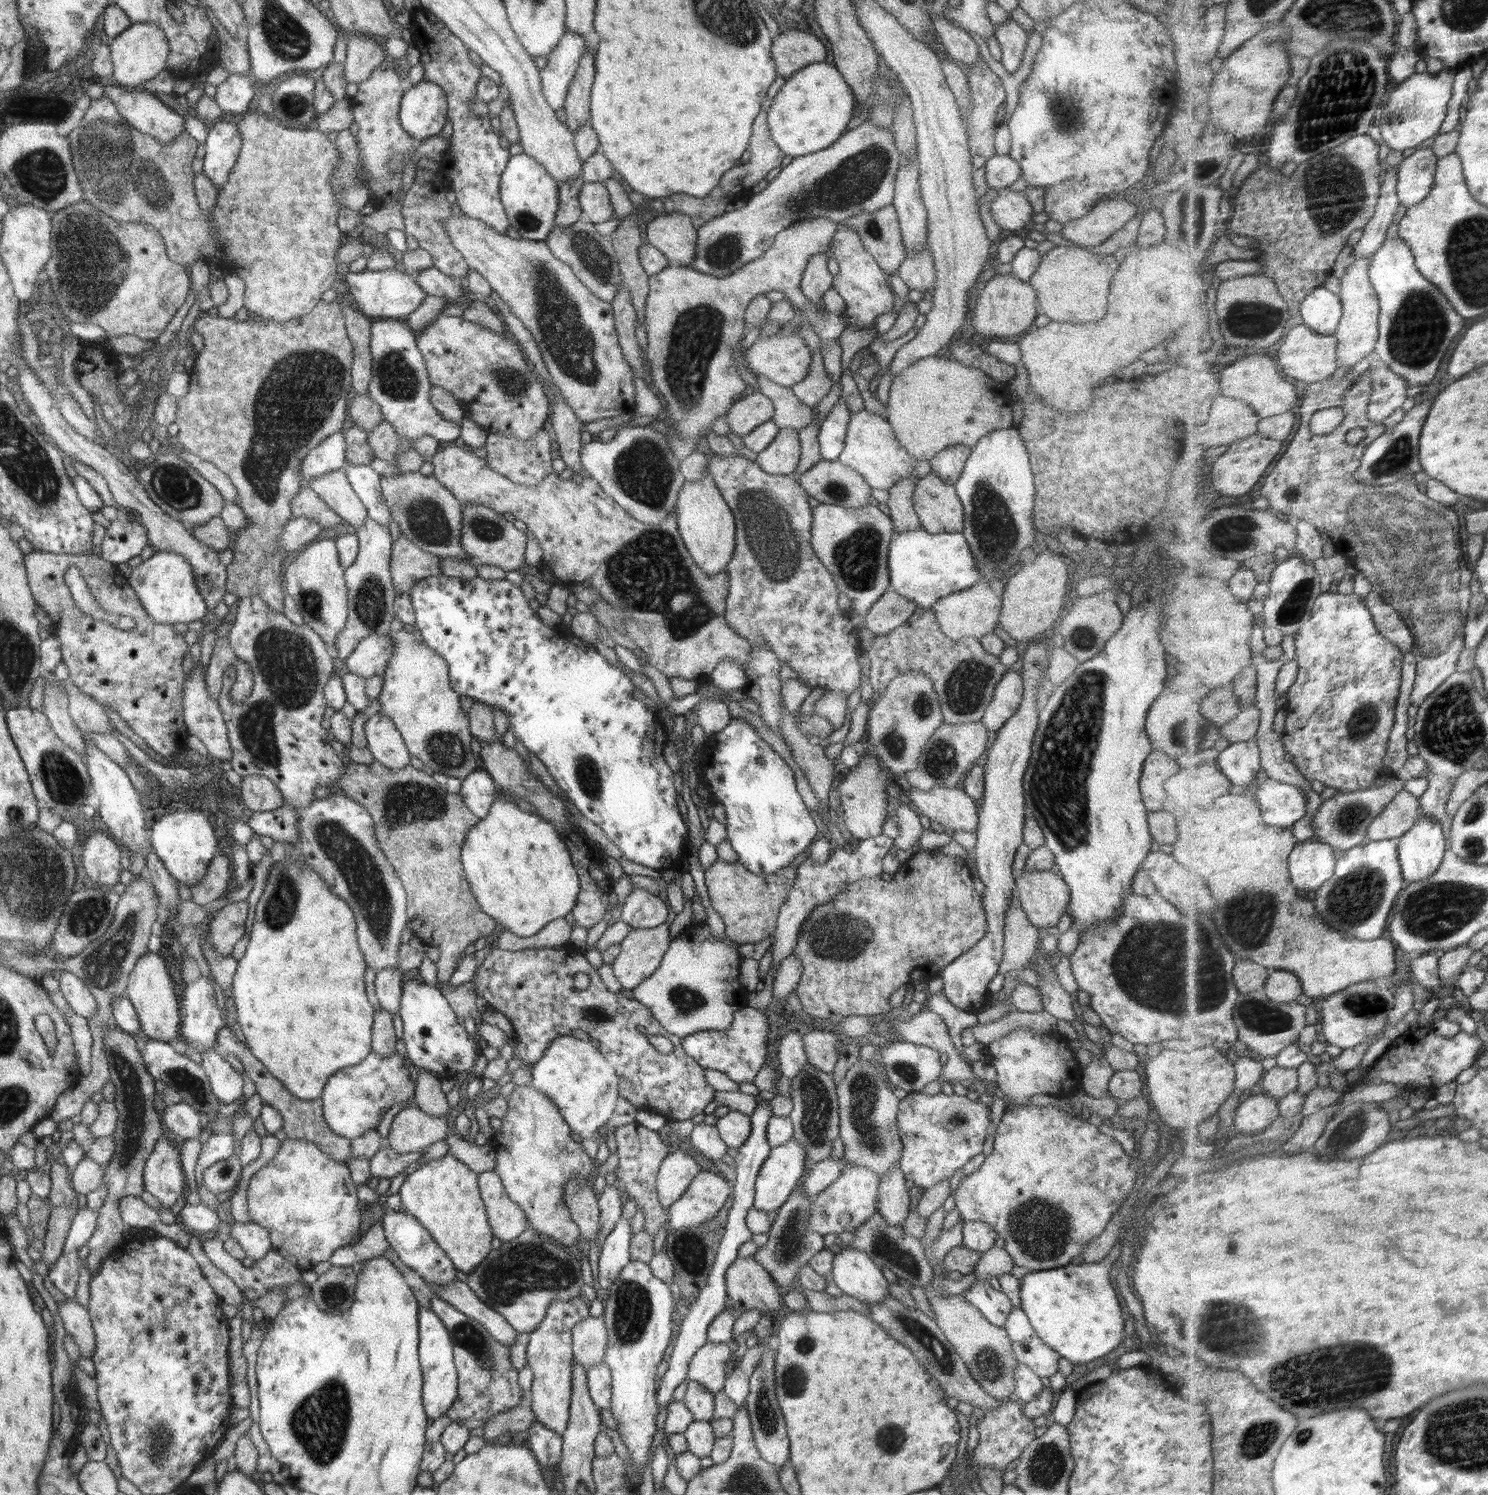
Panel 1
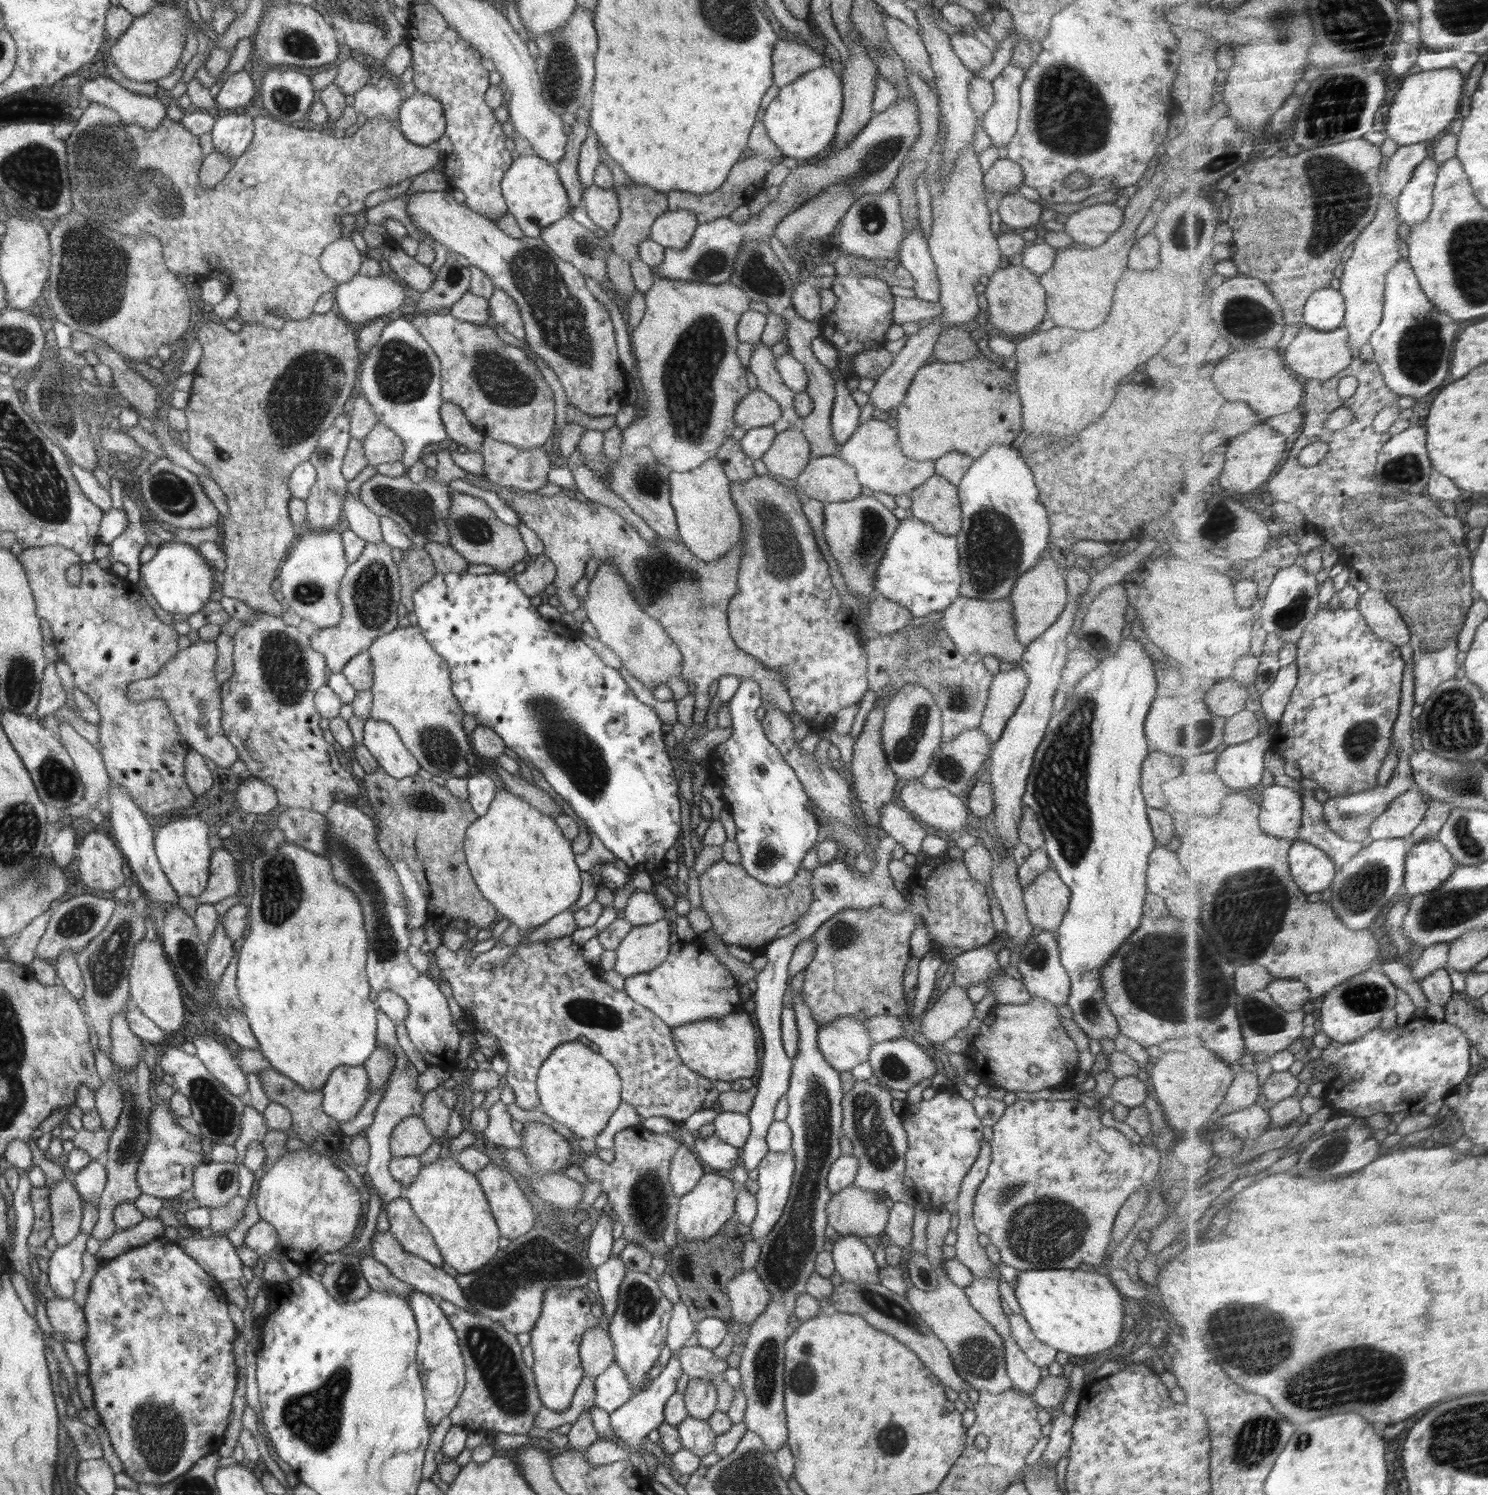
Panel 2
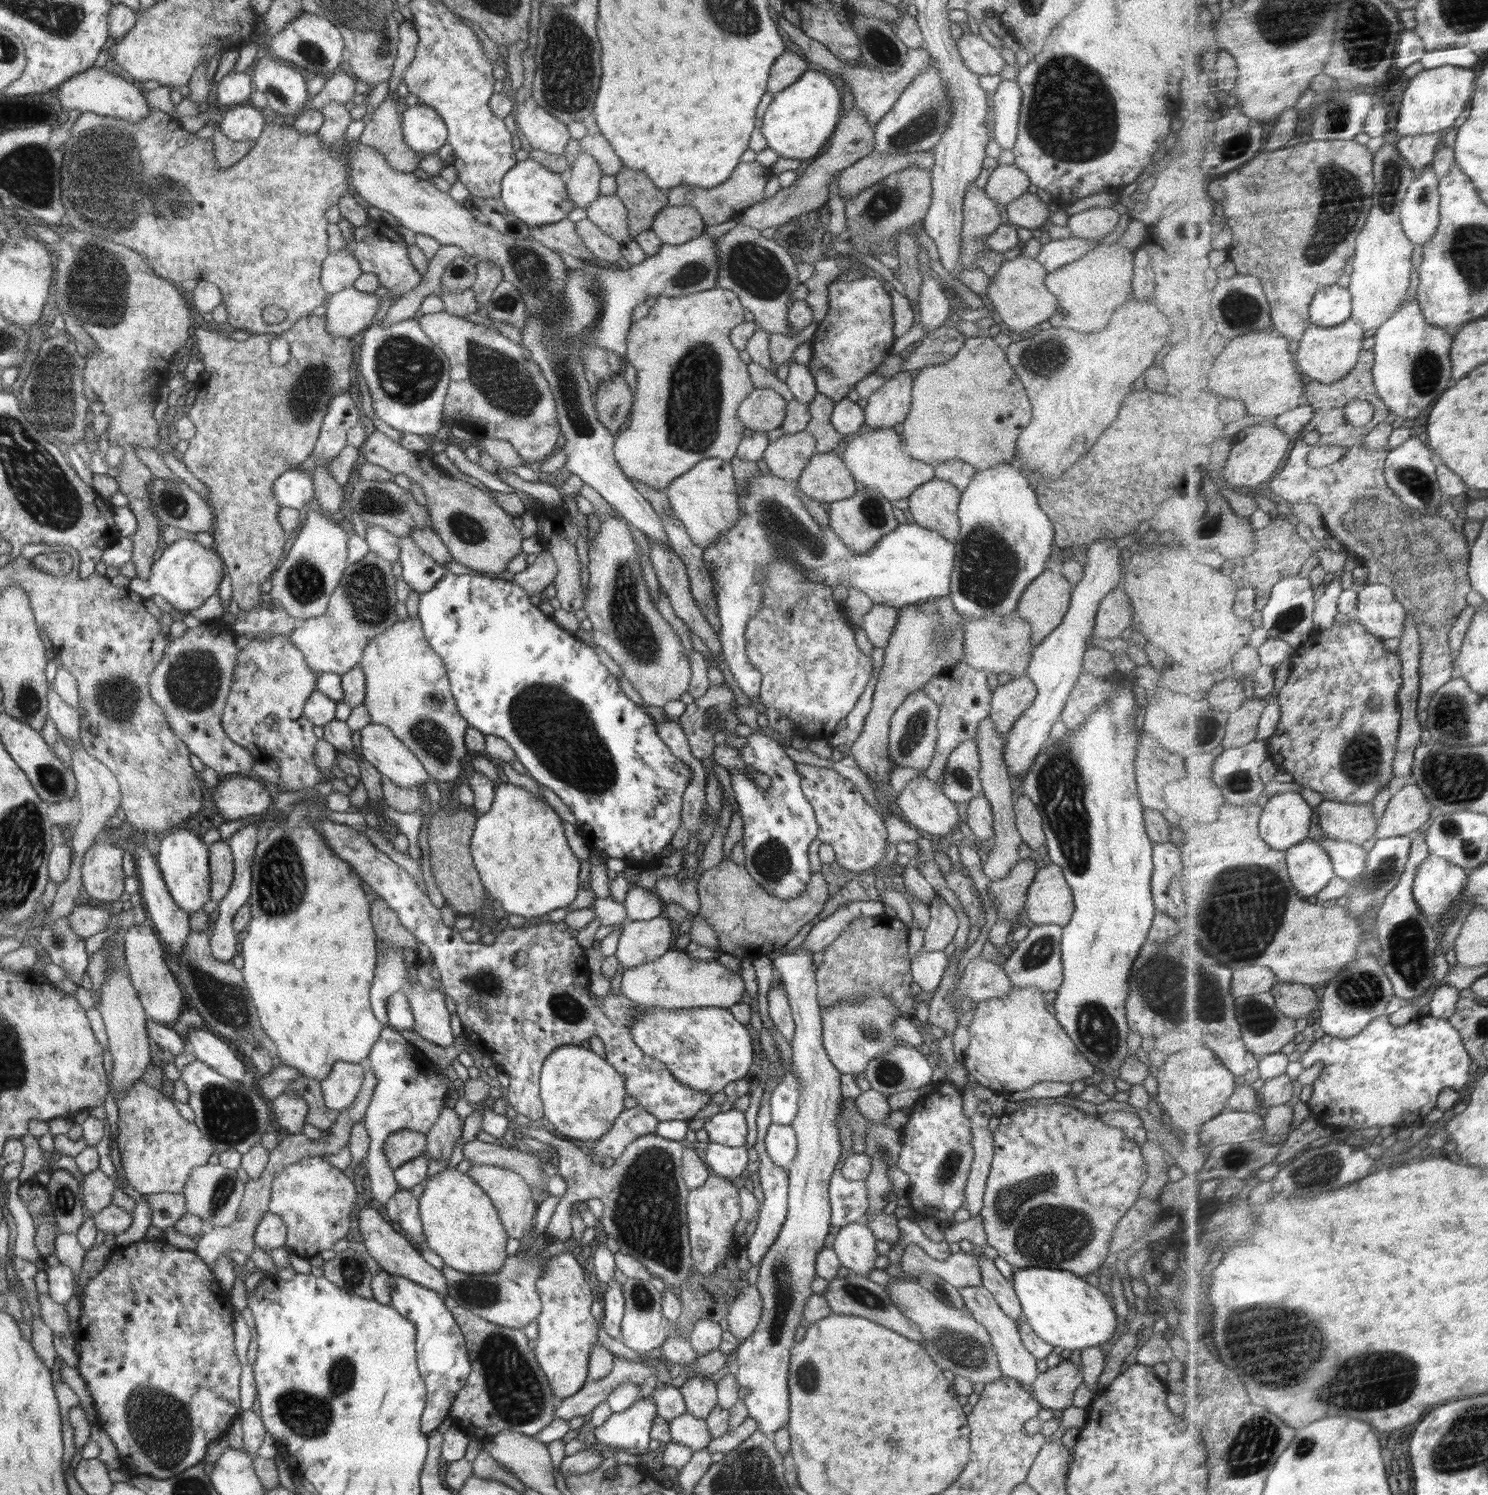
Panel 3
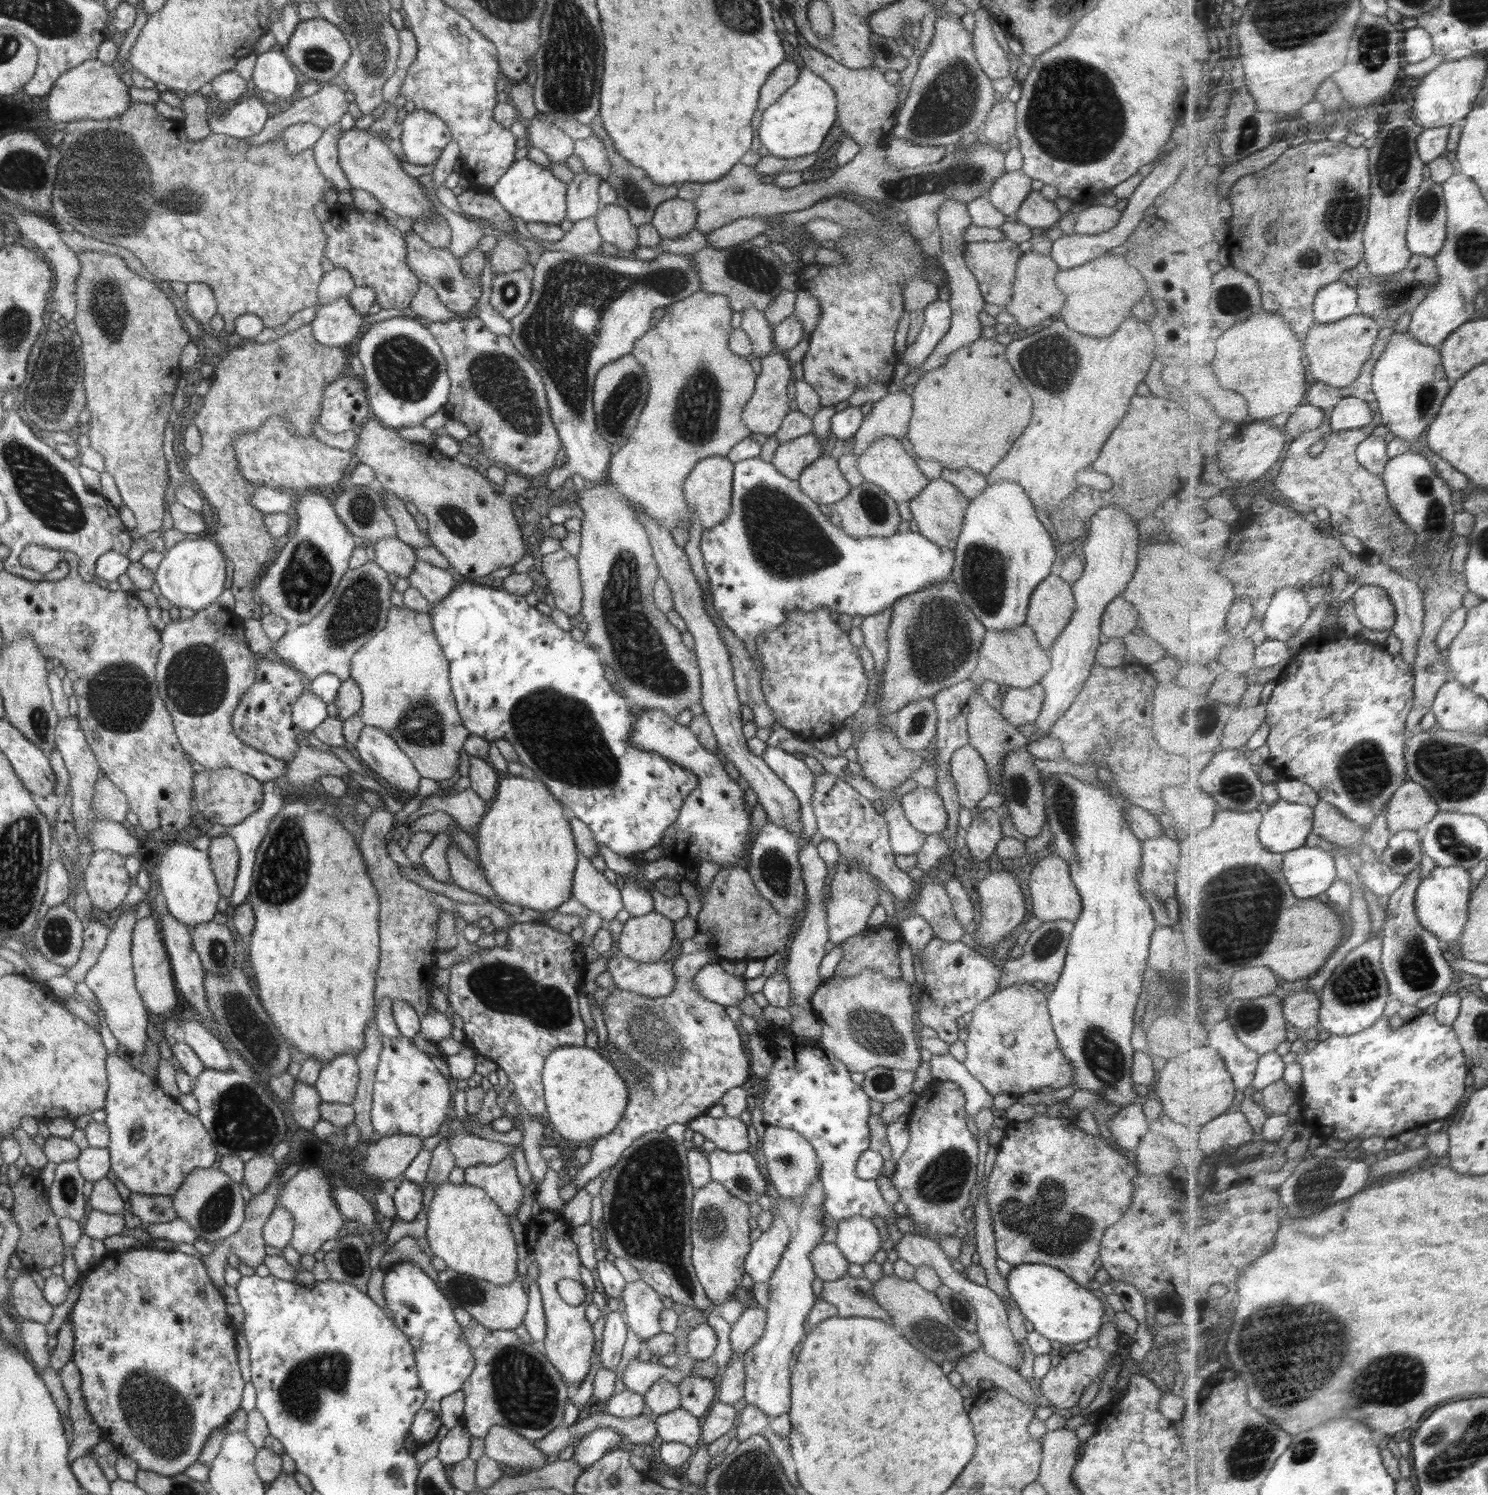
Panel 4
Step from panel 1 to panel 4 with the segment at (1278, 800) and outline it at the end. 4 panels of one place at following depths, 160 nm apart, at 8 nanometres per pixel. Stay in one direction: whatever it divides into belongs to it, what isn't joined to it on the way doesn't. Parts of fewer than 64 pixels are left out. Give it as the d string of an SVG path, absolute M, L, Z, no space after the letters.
M1281 798L1265 814L1259 837L1274 853L1290 853L1306 846L1315 828L1315 807Z

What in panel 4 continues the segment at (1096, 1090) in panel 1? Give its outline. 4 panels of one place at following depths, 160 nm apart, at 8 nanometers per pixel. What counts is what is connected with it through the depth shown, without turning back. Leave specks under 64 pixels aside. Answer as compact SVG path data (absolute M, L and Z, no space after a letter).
M1036 1113L1030 1120L1009 1123L1004 1139L997 1146L996 1160L985 1188L998 1258L1013 1265L1053 1266L1078 1284L1088 1286L1102 1266L1099 1257L1102 1235L1128 1210L1133 1195L1132 1181L1139 1173L1128 1157L1117 1151L1118 1148L1110 1147L1113 1145L1116 1142L1108 1142L1100 1134L1092 1136L1076 1125L1076 1119L1060 1114L1048 1117Z

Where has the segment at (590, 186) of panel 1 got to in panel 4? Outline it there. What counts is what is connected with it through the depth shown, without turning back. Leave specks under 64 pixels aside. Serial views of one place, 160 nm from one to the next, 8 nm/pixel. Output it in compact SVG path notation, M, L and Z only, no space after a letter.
M616 203L601 205L595 224L602 240L618 248L622 254L630 255L640 246L637 228L631 223L628 211Z

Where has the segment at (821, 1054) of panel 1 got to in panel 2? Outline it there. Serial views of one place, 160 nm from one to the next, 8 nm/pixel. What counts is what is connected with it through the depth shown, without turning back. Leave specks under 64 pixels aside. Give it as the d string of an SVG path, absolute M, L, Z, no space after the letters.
M852 1015L819 1025L817 1041L824 1060L839 1073L851 1071L869 1060L871 1045L874 1043L863 1021Z

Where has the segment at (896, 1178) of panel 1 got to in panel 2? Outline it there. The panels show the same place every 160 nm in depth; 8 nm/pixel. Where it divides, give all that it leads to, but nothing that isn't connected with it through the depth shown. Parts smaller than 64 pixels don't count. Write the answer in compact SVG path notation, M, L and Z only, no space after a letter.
M904 1202L888 1203L889 1215L885 1234L892 1244L901 1249L906 1248L913 1238L912 1223L914 1218L914 1206Z

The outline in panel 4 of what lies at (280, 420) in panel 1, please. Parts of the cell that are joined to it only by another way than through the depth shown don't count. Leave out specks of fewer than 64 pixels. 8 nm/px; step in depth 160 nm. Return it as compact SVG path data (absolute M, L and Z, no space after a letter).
M311 323L302 325L297 330L290 331L274 341L267 335L262 343L255 340L253 342L253 339L250 342L248 339L237 346L227 346L226 351L220 356L216 356L211 362L213 376L210 378L212 385L208 393L193 402L192 409L187 416L200 431L202 450L196 455L185 456L183 462L186 474L191 476L191 482L194 483L195 488L216 509L218 529L212 534L214 542L225 554L225 558L232 560L234 571L230 590L235 598L233 612L241 620L260 619L266 611L255 595L256 582L259 580L262 570L265 570L264 566L268 566L268 562L272 562L270 552L272 552L277 538L266 531L266 526L263 524L265 514L256 511L256 508L250 504L249 496L254 494L260 486L248 482L239 474L238 459L234 453L234 440L244 436L244 433L260 430L260 426L264 422L268 422L270 416L278 416L278 418L286 420L297 431L300 438L314 438L314 424L320 422L324 390L336 378L349 373L347 369L344 369L346 358L348 359L344 347L320 344L311 333Z

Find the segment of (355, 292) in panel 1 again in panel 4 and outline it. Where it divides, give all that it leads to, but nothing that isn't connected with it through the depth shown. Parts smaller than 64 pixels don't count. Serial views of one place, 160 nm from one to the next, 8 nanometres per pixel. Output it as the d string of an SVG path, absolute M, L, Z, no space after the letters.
M347 297L330 304L318 305L311 323L313 337L324 346L344 347L353 343L364 330L363 318L368 312L358 312Z

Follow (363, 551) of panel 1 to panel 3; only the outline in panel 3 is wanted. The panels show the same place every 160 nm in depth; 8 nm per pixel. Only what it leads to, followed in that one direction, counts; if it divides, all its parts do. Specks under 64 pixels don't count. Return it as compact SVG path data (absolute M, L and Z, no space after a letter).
M372 551L368 552L364 558L344 569L326 612L320 617L301 620L289 634L289 641L300 649L312 670L319 674L346 674L362 660L367 642L399 619L394 607L398 601L396 583L391 563Z

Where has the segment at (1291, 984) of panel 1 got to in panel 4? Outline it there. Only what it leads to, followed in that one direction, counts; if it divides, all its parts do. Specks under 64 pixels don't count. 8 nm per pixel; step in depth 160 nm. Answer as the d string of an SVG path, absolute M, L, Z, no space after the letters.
M1292 992L1284 1000L1284 1012L1290 1025L1308 1030L1321 1028L1323 1002L1316 992Z

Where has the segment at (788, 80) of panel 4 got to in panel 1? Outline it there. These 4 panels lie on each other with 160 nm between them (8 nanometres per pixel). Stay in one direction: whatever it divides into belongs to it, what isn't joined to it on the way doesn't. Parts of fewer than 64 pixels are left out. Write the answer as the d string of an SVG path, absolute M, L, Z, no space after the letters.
M785 30L773 39L771 55L777 75L788 80L801 68L814 62L824 62L828 52L810 31Z

